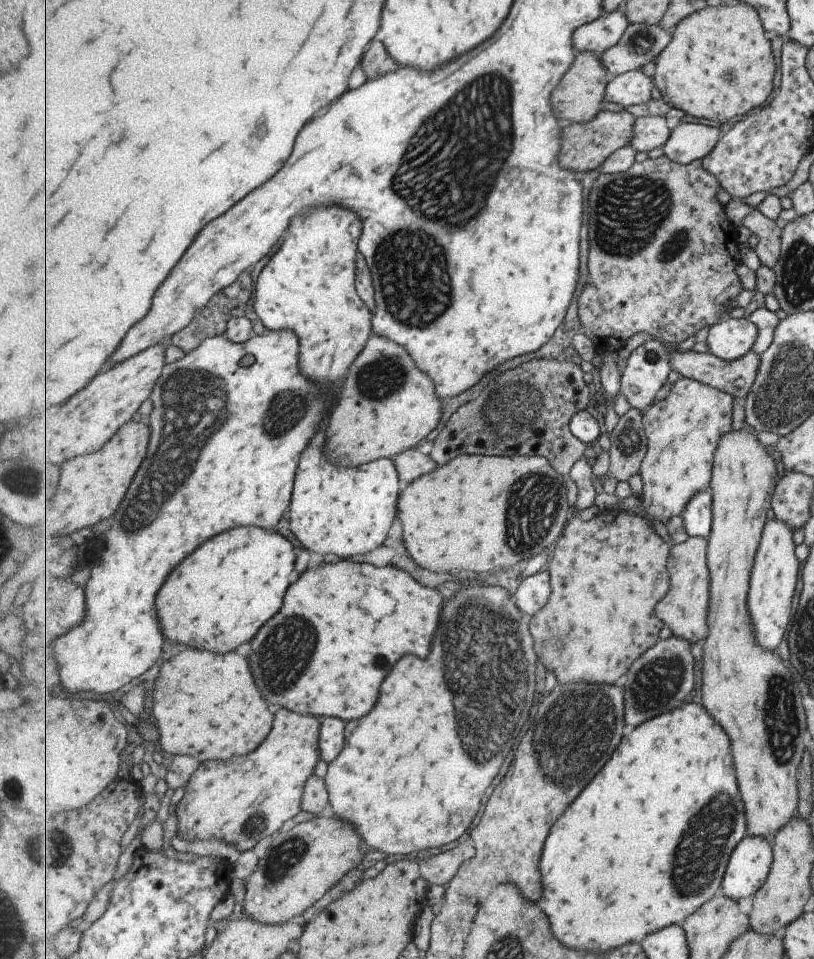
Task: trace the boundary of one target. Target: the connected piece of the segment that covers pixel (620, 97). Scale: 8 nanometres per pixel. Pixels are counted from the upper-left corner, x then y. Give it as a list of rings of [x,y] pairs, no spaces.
[[[641,69],[625,74],[614,75],[605,90],[605,102],[621,104],[625,109],[629,106],[649,102],[655,90],[655,81]]]

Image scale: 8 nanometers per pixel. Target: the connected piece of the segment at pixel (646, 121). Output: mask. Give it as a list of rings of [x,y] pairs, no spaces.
[[[637,117],[631,146],[637,152],[651,152],[659,146],[665,146],[665,143],[671,138],[671,132],[667,117]]]

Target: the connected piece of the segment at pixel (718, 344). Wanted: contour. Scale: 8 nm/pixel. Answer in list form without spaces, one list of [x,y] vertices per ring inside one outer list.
[[[724,318],[706,334],[709,351],[727,361],[743,358],[754,350],[759,326],[749,318]]]

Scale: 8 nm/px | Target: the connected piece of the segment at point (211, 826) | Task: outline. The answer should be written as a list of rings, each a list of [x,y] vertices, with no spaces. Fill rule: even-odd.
[[[278,708],[274,728],[255,752],[234,756],[226,761],[211,760],[200,764],[184,788],[184,796],[176,805],[177,836],[186,842],[213,838],[225,840],[227,844],[233,844],[244,852],[251,850],[263,838],[271,836],[287,820],[295,818],[302,810],[302,798],[307,781],[322,761],[319,748],[320,720],[317,716],[303,716],[289,712],[287,708]]]

